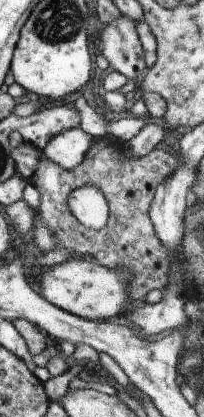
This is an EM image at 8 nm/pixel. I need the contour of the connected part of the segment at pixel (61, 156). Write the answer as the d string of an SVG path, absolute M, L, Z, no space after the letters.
M73 127L51 137L51 141L43 147L42 152L48 160L63 170L70 171L81 164L93 139L96 137L85 133L80 127Z

